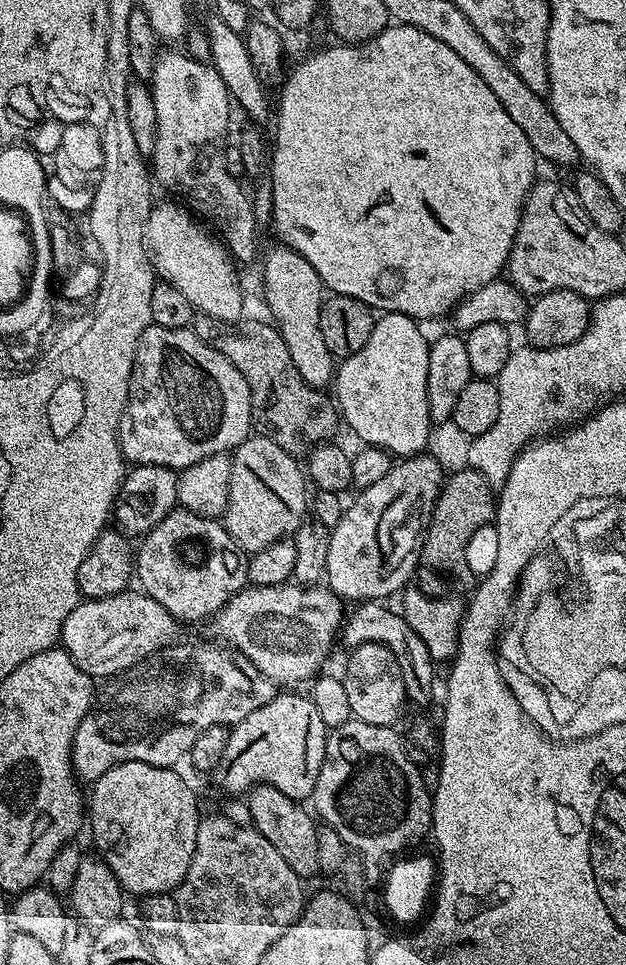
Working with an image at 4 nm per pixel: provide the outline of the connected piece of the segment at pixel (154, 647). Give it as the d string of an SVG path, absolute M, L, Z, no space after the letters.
M125 590L101 600L81 599L80 604L74 606L74 610L70 610L70 614L66 614L60 644L86 675L93 678L118 676L127 668L133 668L138 662L142 662L148 656L153 656L160 648L167 648L177 639L178 621L166 610L166 606L154 602L154 598L150 598L143 591L132 591Z

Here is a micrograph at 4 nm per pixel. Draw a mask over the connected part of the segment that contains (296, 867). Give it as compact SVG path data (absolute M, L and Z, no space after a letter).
M269 784L256 785L251 792L247 793L246 799L250 806L251 825L267 838L270 846L274 846L274 850L278 850L282 858L286 858L290 870L294 870L294 874L298 874L301 878L317 875L320 872L316 837L318 824L313 813L309 809L308 813L301 801L282 794L282 790Z

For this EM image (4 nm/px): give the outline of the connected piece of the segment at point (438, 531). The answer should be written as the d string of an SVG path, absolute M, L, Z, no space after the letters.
M467 466L461 470L453 471L444 482L440 490L439 498L436 499L435 508L432 511L431 522L428 526L428 531L425 533L424 543L422 545L422 558L432 568L454 568L463 565L464 551L470 541L471 536L476 531L486 524L491 524L495 521L496 506L498 500L495 489L489 481L478 474L473 468Z

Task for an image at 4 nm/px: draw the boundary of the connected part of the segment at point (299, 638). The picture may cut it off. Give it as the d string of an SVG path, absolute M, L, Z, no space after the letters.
M297 582L275 584L274 586L245 586L236 595L228 599L228 603L216 613L214 623L216 632L227 647L236 649L266 678L270 678L277 686L296 686L311 681L321 671L320 668L328 660L332 647L338 644L338 637L342 632L342 625L346 619L345 605L340 597L334 595L327 586L305 586Z

